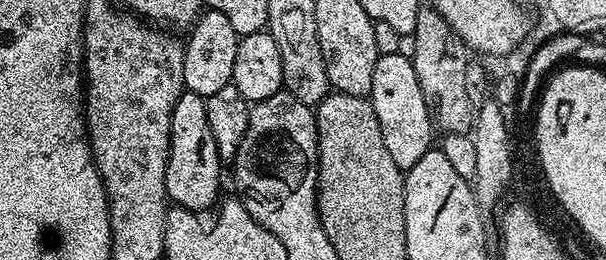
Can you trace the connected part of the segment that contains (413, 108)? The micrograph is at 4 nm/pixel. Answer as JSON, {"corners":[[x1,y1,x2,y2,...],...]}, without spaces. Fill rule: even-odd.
{"corners":[[380,53,377,67,373,67,373,87,369,100,373,111,377,111,377,123,381,123,381,139,385,139,385,148,389,150,393,163,397,163,397,167,404,171,412,169,417,159,421,159,421,155,432,148,433,126,410,57,400,53]]}

